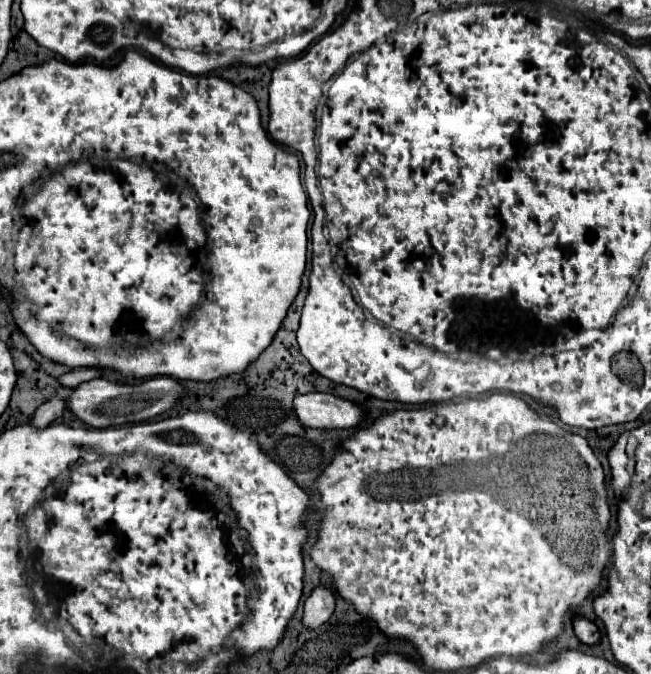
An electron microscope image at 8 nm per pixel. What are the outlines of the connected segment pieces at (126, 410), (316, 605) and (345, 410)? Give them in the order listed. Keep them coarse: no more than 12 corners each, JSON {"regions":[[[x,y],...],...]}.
{"regions":[[[169,377],[91,379],[67,399],[85,425],[147,421],[183,393]],[[317,587],[303,605],[303,627],[321,627],[335,609],[329,589]],[[329,393],[297,395],[293,411],[303,427],[349,429],[359,405]]]}

